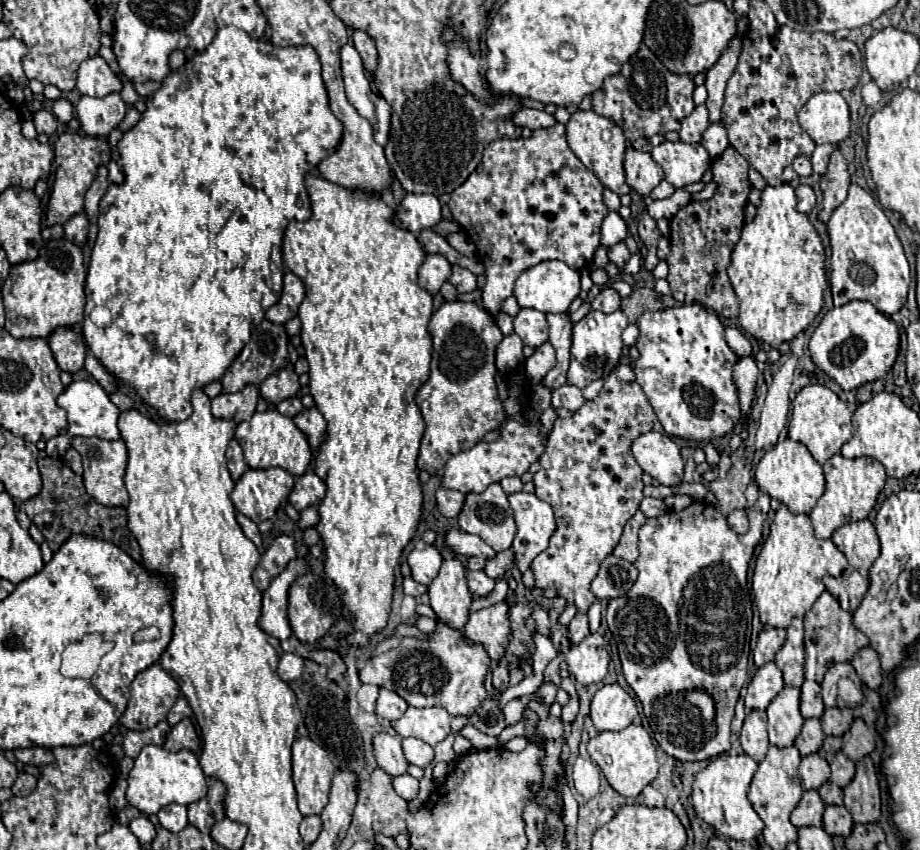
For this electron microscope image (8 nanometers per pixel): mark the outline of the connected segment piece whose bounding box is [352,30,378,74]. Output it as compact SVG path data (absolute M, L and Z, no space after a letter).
M356 30L352 36L352 42L354 42L354 48L358 50L358 54L364 62L364 68L372 74L378 66L378 52L376 52L372 38L368 38L368 34L364 34L362 30Z

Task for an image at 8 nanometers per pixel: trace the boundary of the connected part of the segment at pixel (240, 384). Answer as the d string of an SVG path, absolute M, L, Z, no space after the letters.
M262 320L252 330L250 342L244 346L244 350L238 354L238 358L232 362L232 366L226 370L226 374L222 378L222 394L240 392L248 384L260 386L270 374L274 374L286 366L288 366L288 334L286 334L286 328L272 324L268 320Z

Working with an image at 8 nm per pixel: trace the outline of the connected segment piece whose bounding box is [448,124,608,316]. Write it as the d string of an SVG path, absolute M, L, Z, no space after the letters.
M564 124L534 130L530 138L504 138L486 146L478 168L450 194L448 208L466 236L474 242L476 256L486 268L482 304L492 316L498 316L502 302L512 294L514 282L524 270L544 260L562 260L572 270L582 270L592 262L594 250L600 246L600 226L608 214L602 192L604 186L600 180L572 154L566 142Z

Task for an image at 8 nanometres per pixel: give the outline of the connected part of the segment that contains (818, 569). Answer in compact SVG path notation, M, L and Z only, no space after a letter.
M784 504L776 510L762 552L752 574L752 590L760 612L760 622L772 628L788 628L792 618L804 618L816 598L824 592L824 576L840 576L848 568L846 556L832 540L818 540L806 514L794 516Z

